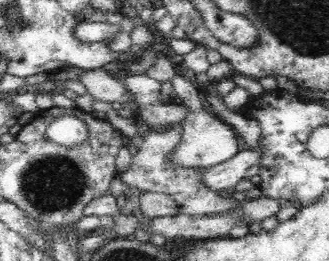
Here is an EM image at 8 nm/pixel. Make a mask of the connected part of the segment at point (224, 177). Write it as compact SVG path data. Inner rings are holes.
M258 145L252 149L243 147L233 158L205 169L200 180L213 192L225 189L232 191L237 182L245 176L245 172L250 166L259 165L259 155Z

